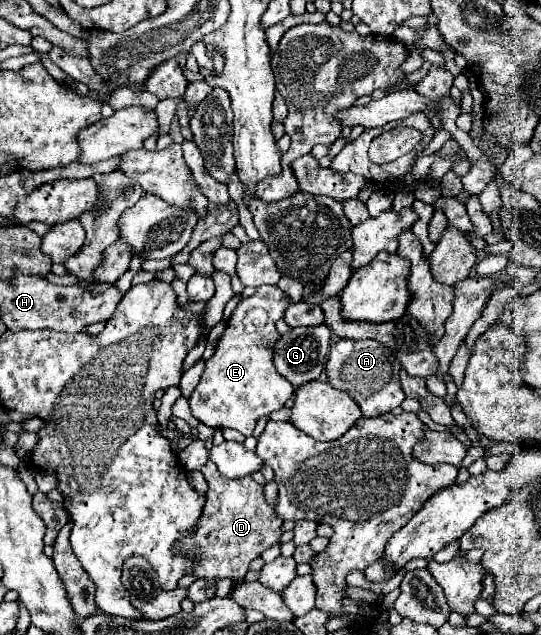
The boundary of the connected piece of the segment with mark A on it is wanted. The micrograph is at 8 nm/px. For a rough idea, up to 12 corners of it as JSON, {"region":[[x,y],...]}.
{"region":[[373,339],[331,345],[325,375],[361,407],[389,413],[405,399],[401,365]]}

